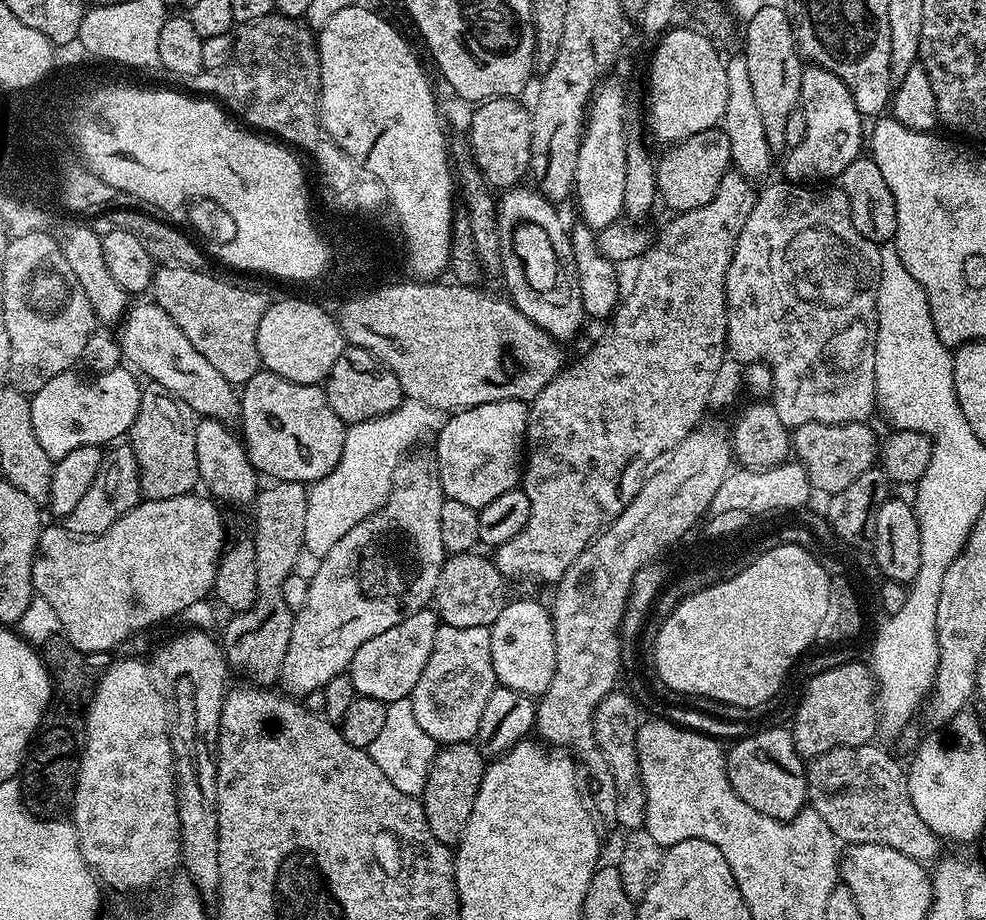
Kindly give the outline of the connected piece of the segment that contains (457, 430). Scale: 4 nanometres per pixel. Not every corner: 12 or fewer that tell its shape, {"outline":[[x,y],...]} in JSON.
{"outline":[[528,404],[453,413],[434,459],[477,510],[519,485]]}

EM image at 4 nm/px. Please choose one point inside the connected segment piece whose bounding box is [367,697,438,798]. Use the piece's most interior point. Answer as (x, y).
(403, 751)

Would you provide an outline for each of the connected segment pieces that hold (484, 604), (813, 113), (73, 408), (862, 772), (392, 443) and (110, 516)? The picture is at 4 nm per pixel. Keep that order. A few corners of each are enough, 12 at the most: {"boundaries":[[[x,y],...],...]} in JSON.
{"boundaries":[[[445,559],[434,611],[491,628],[510,599],[495,559]],[[805,67],[806,138],[783,179],[835,181],[862,155],[865,117],[846,82]],[[127,367],[50,378],[30,418],[54,462],[131,429]],[[876,742],[807,765],[808,804],[845,845],[921,862],[941,837]],[[405,399],[347,425],[308,488],[313,557],[388,501],[400,461],[438,413]],[[113,443],[66,517],[97,536],[141,499],[131,443]]]}

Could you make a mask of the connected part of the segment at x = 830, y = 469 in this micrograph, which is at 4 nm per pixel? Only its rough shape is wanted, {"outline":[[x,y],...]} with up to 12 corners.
{"outline":[[806,422],[792,452],[817,493],[878,460],[871,423]]}

